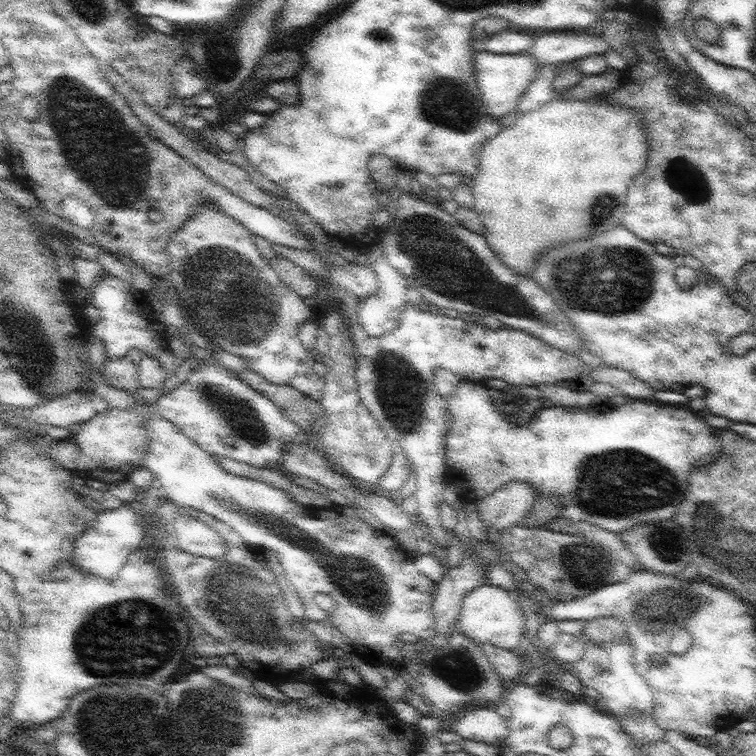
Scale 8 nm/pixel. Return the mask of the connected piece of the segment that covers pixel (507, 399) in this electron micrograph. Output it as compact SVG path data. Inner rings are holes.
M508 386L506 390L499 391L500 395L493 402L512 424L524 427L542 410L544 394L537 387Z

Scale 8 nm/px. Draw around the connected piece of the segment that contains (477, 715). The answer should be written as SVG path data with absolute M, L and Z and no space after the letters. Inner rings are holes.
M480 707L478 712L470 710L456 722L458 736L494 746L502 747L508 733L507 719L492 708Z

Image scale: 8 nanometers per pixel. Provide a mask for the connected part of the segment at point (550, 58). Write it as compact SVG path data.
M550 31L540 33L529 48L532 58L543 66L558 66L586 56L604 54L610 46L603 36L593 36L584 31Z

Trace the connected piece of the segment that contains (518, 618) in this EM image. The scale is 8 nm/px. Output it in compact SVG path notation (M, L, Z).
M492 584L479 586L466 595L457 622L462 634L470 636L480 646L490 642L497 648L512 651L518 648L520 638L526 631L526 618L516 595Z

